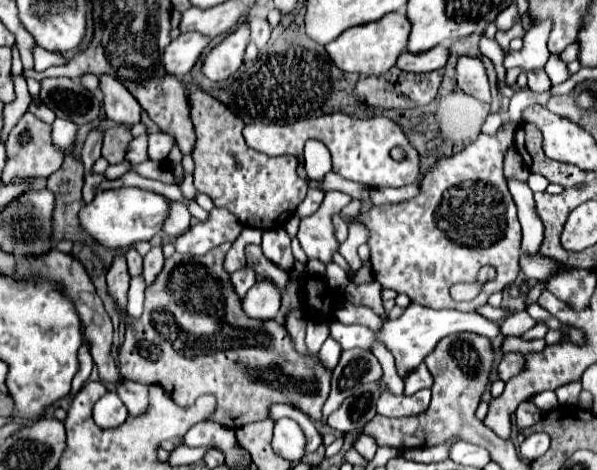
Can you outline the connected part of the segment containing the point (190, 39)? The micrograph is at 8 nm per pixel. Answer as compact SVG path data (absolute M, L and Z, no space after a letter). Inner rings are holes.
M181 33L177 39L169 43L169 47L165 47L165 69L175 77L183 77L197 63L209 41L209 37L199 33Z

